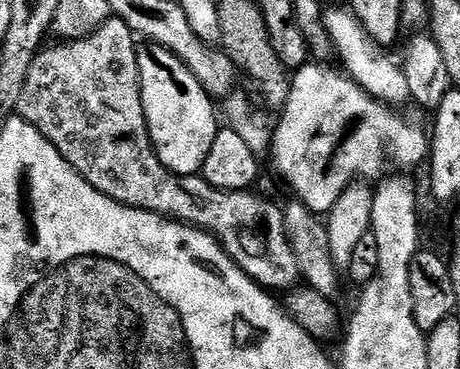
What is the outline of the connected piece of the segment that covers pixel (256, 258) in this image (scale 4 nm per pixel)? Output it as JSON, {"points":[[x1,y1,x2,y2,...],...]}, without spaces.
{"points":[[111,16,103,25,97,27,96,30,92,31,85,38,59,40,55,43,57,43,56,46,49,47,50,45,48,45,46,48,40,49,39,53,36,54,33,64,29,68,29,76,25,76,24,87,21,88,20,98,17,103,18,117,22,118,24,122,28,122,33,128,37,128,37,132,41,132,41,136,45,136,45,140,49,140,49,144,53,144,53,148,57,148,57,152,62,158,97,192,109,196,114,202,119,202,123,206,132,206,138,210,148,210,154,214,161,214,165,218,174,218,180,222,186,222,196,228,206,230,208,234,212,234,214,238,219,239,219,245,231,257,232,262,238,264,260,286,271,292,276,292,275,290,279,290,279,292,291,290,300,281,300,277,297,260,293,256,291,245,285,232,283,210,280,207,275,207,271,202,266,202,263,198,258,198,255,192,248,192,246,190,232,190,230,192,226,190,215,190,208,182,204,182,198,177,180,176,171,170,166,170,159,163,155,155,150,136,146,132,140,133,144,129,145,119,143,117,143,101,139,95,137,38,136,35,132,34,131,29,119,18]]}

